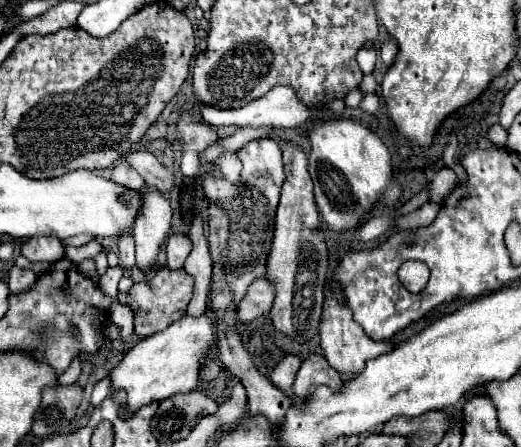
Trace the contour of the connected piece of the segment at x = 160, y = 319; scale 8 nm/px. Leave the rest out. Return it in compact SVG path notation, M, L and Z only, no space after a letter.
M162 267L154 273L152 279L146 279L142 283L134 283L132 289L128 291L128 295L118 295L122 303L130 305L134 311L134 331L140 337L148 337L156 331L166 329L168 325L172 325L174 321L184 317L184 305L190 303L192 297L192 287L194 287L194 279L184 271L170 271L168 267Z

